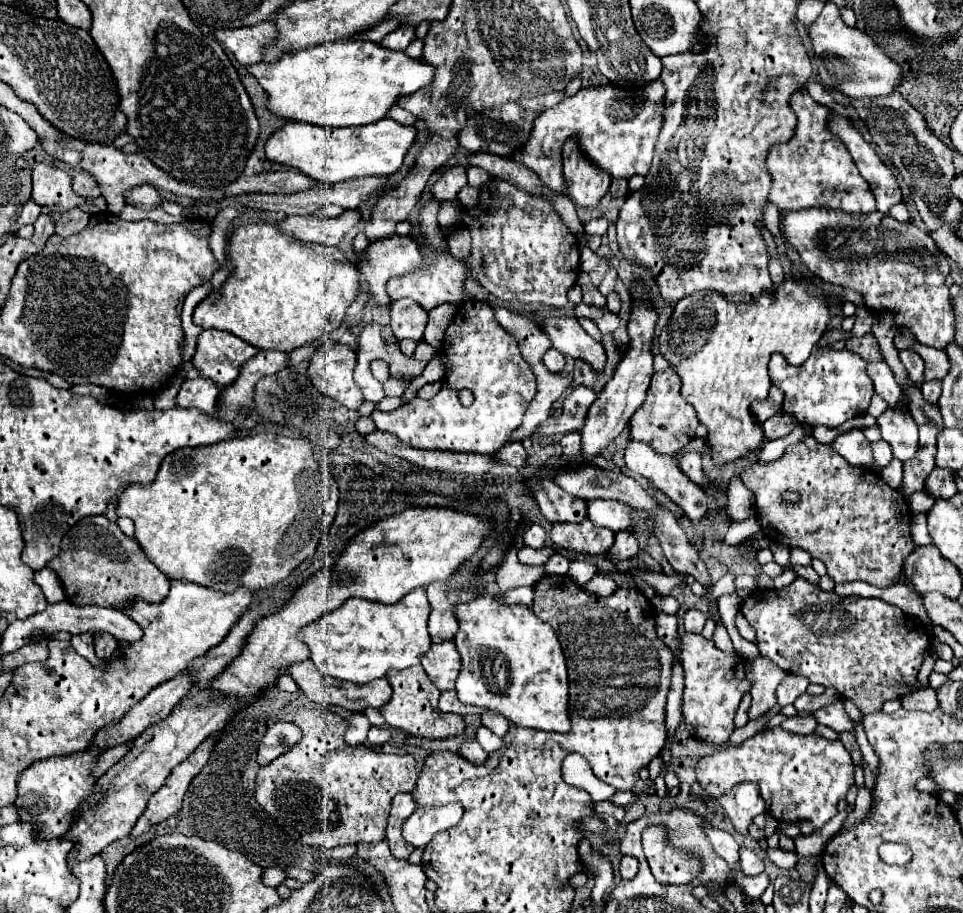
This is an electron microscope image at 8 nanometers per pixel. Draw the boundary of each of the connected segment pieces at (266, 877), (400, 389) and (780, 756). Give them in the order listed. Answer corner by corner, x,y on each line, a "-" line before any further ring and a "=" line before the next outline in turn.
267,869
263,873
263,883
269,887
279,887
285,883
285,879
287,879
287,875
283,869
=
389,379
389,381
385,381
385,383
383,383
383,389
385,389
385,395
387,395
387,397
401,397
401,395
405,393
407,385
405,385
405,383
401,383
401,381
=
775,727
753,735
741,747
723,745
723,749
703,757
697,765
697,779
713,799
727,793
735,783
757,783
767,813
777,821
811,821
819,829
837,813
837,787
833,787
831,769
817,777
817,749
831,749
831,741
817,733
797,735

